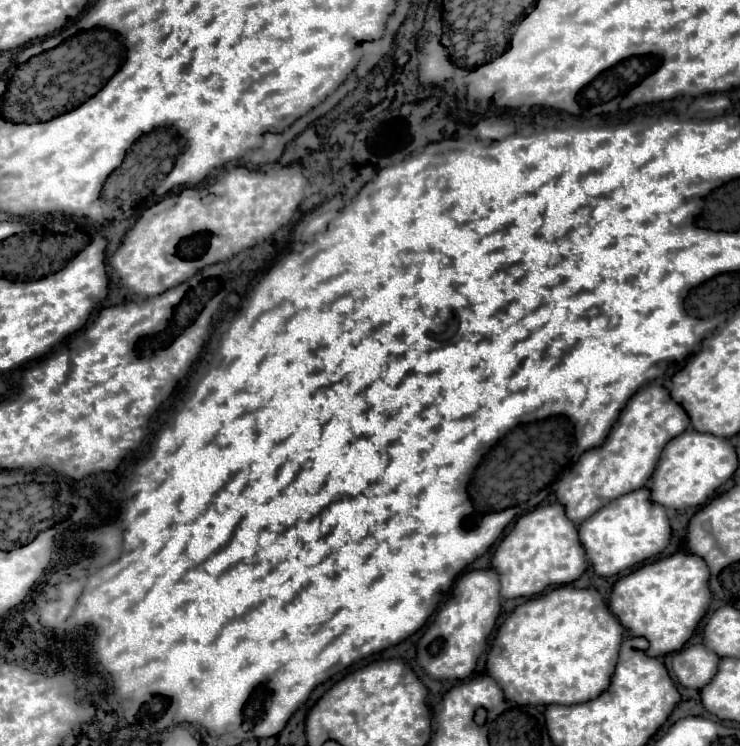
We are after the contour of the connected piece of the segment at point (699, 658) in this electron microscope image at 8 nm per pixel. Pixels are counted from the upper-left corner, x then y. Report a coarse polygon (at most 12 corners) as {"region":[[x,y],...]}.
{"region":[[705,644],[673,656],[685,688],[701,690],[717,674],[719,656]]}

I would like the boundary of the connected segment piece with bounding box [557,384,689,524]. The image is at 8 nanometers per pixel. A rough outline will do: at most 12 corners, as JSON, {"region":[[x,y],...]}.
{"region":[[663,386],[641,388],[607,440],[561,478],[583,522],[643,488],[689,416]]}

